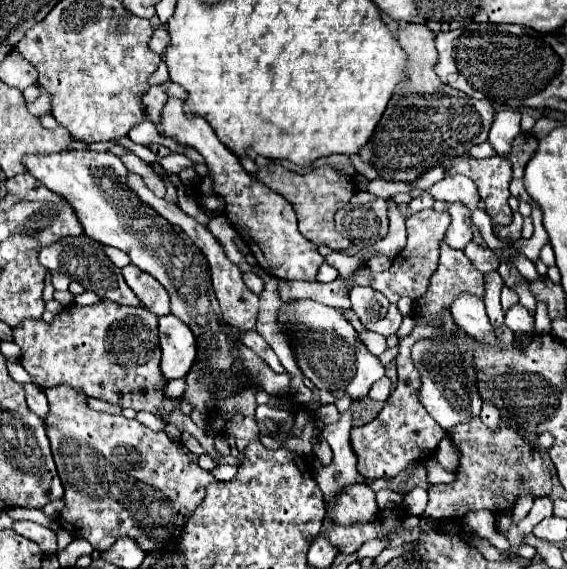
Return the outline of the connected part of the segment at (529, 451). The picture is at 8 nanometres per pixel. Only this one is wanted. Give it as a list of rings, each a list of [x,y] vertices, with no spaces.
[[[477,417],[469,423],[453,427],[453,431],[449,431],[449,437],[461,453],[459,469],[455,473],[457,479],[449,485],[431,485],[427,489],[429,503],[423,513],[425,519],[463,517],[469,511],[479,509],[489,509],[495,513],[511,509],[515,499],[519,497],[519,481],[527,483],[533,497],[545,497],[551,493],[551,475],[543,465],[539,453],[503,419],[497,433],[489,431]]]

